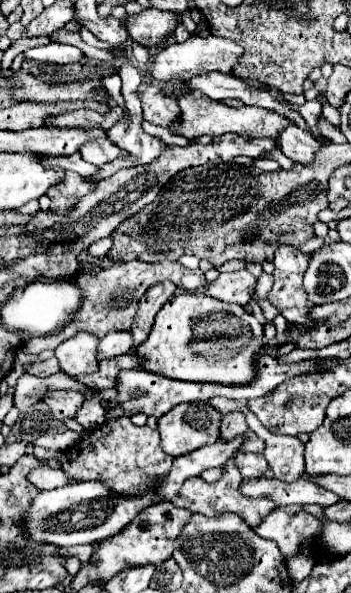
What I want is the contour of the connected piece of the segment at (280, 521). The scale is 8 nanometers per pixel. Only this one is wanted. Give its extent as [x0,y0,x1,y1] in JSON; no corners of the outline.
[254,505,320,557]

